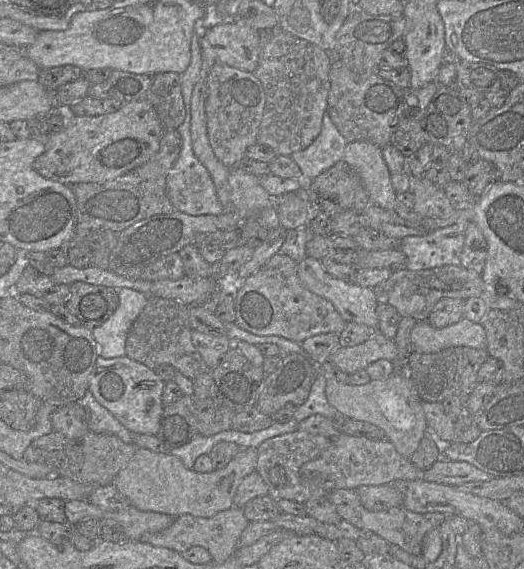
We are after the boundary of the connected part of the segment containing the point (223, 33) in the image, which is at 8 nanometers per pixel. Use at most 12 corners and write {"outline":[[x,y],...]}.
{"outline":[[233,21],[203,30],[217,63],[253,72],[260,31]]}

